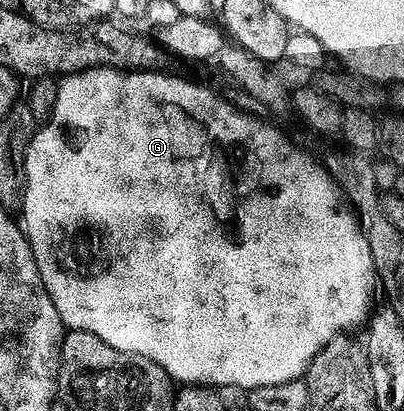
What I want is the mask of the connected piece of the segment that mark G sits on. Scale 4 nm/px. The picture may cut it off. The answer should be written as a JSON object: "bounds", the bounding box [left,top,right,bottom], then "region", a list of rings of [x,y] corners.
{"bounds":[20,67,376,389],"region":[[[89,67],[75,75],[67,75],[58,84],[56,93],[56,105],[52,109],[50,118],[45,120],[35,130],[32,141],[28,145],[26,154],[26,191],[22,195],[20,208],[20,222],[26,232],[28,241],[32,245],[32,257],[36,257],[36,265],[40,269],[40,277],[48,289],[56,305],[63,323],[71,331],[83,331],[84,333],[96,333],[100,341],[108,341],[112,349],[120,349],[124,353],[143,355],[156,365],[160,365],[170,378],[182,385],[213,385],[217,388],[226,385],[242,386],[245,389],[259,387],[260,385],[280,385],[284,381],[292,381],[305,376],[310,363],[332,341],[332,337],[349,332],[358,322],[371,314],[370,294],[376,291],[376,276],[374,273],[374,262],[372,261],[372,249],[368,249],[368,237],[364,237],[362,226],[358,223],[358,216],[344,202],[344,196],[338,190],[337,183],[331,179],[323,166],[308,155],[305,155],[292,140],[281,135],[274,128],[269,127],[268,122],[253,115],[245,114],[228,102],[225,98],[220,99],[214,92],[190,79],[181,79],[178,75],[165,75],[165,70],[157,71],[124,71],[117,67]]]}

